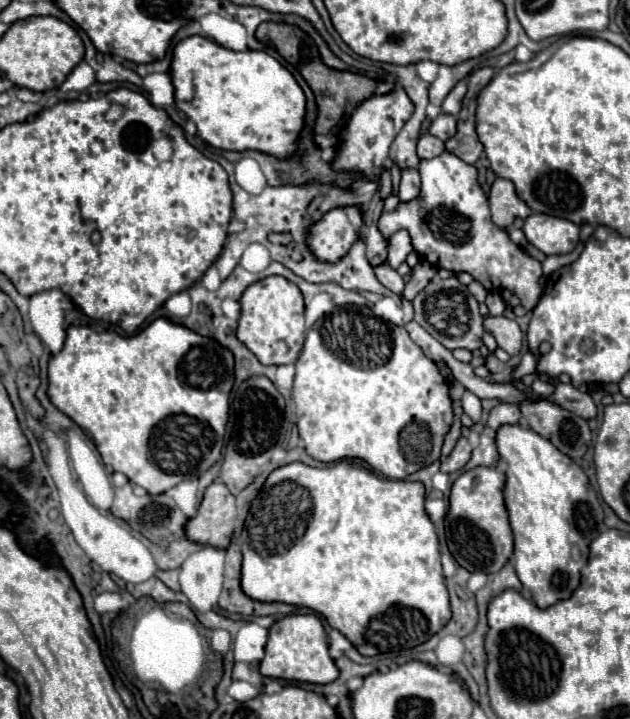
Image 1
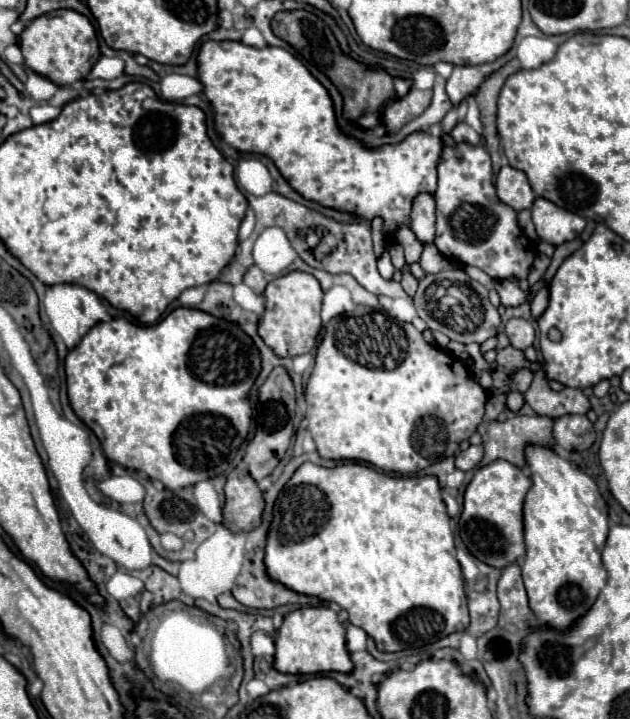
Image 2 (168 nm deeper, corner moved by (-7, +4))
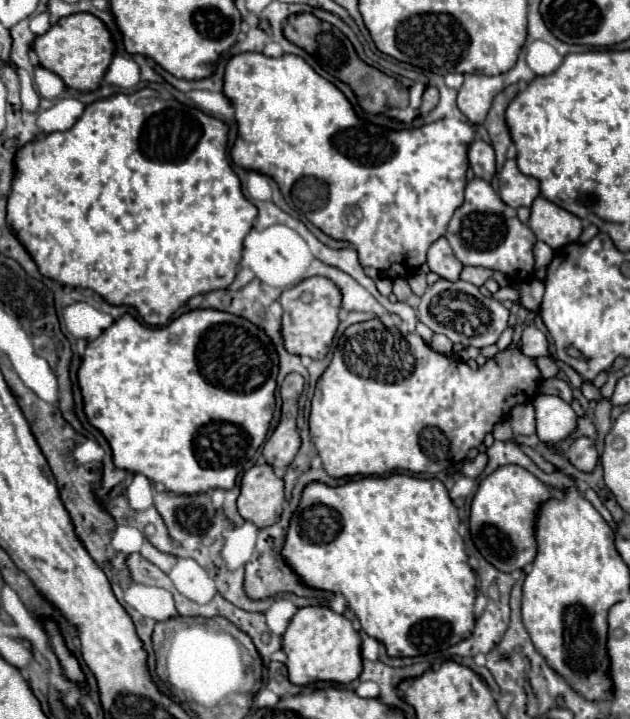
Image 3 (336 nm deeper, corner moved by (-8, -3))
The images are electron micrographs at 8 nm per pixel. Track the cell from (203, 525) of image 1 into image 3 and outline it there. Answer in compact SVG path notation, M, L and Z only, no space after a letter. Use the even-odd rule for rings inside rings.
M252 466L244 472L238 496L238 514L256 524L258 528L268 528L278 522L284 502L284 482L274 476L272 468Z

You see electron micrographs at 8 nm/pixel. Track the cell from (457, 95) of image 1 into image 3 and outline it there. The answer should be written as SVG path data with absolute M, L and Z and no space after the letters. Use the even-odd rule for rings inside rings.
M244 52L244 54L232 56L224 68L224 94L234 108L234 118L238 124L238 138L230 150L234 164L238 164L244 170L254 170L254 172L262 172L262 174L272 176L276 180L276 184L280 186L282 196L288 202L288 206L298 208L316 228L320 228L328 236L354 244L358 250L362 266L374 266L376 270L384 272L390 278L394 278L394 276L406 278L410 272L414 272L420 264L426 262L426 252L428 252L430 244L438 236L444 236L448 220L452 218L454 210L464 202L464 182L466 182L466 168L468 168L466 150L468 150L468 144L474 140L474 128L468 122L444 118L444 120L426 124L426 126L416 128L416 130L402 130L402 132L386 132L384 134L384 130L376 130L376 126L368 126L366 122L362 122L356 116L352 104L346 100L346 96L332 82L328 82L326 78L316 74L314 68L308 66L300 56L294 56L294 54L284 54L280 58L268 58L260 52Z

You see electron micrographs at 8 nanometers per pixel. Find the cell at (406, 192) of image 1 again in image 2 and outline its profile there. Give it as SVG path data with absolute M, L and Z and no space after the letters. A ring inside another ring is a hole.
M427 193L417 197L413 203L411 229L423 245L435 241L435 201Z

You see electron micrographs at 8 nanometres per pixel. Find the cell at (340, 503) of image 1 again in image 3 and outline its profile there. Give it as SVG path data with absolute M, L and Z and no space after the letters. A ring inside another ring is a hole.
M392 474L388 478L358 478L358 480L350 480L350 482L342 484L342 486L336 486L336 488L326 486L322 482L310 482L310 484L306 484L306 488L302 492L298 510L290 518L290 526L288 526L286 542L284 542L284 548L282 548L282 556L286 556L286 564L290 564L290 568L294 568L294 572L298 572L298 578L308 588L342 594L346 598L346 606L360 620L362 630L368 636L382 642L386 646L388 656L432 654L432 652L440 652L440 650L446 650L446 648L458 644L460 640L468 638L472 634L472 630L474 630L476 576L474 576L474 570L468 564L464 542L462 542L460 534L456 532L458 524L460 524L458 510L452 504L444 484L440 480L436 480L436 478L422 480L422 478L412 478L412 476L404 476L404 474Z

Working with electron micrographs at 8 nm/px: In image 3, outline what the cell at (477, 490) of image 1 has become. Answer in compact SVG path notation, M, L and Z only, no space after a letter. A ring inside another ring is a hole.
M516 464L502 466L486 476L470 506L470 534L478 552L494 568L502 572L512 572L530 564L536 556L534 522L538 506L550 498L550 490L534 474L518 468Z

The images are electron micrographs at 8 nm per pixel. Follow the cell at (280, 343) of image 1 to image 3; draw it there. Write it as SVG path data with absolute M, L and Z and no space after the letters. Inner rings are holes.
M312 276L312 278L302 280L300 284L284 290L278 302L284 310L282 326L280 326L280 336L284 340L284 348L296 356L310 356L314 360L324 358L328 354L328 346L332 344L332 338L338 328L340 292L336 288L336 284L328 278Z

